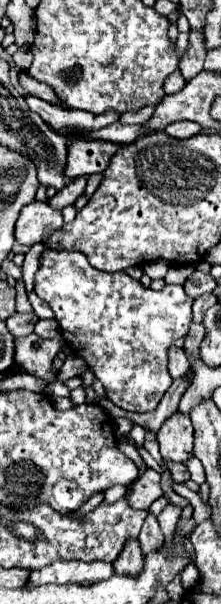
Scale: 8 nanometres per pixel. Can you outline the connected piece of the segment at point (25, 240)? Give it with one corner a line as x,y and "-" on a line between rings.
34,201
20,211
20,217
16,221
16,241
26,247
44,243
62,225
64,221
60,211
52,209
46,201
44,203

